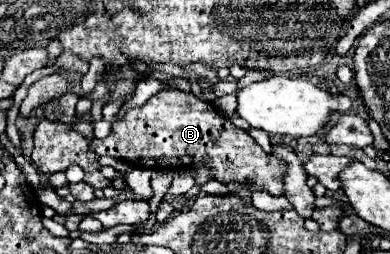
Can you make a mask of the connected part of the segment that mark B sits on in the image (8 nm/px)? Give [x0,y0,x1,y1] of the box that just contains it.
[91,90,287,196]

